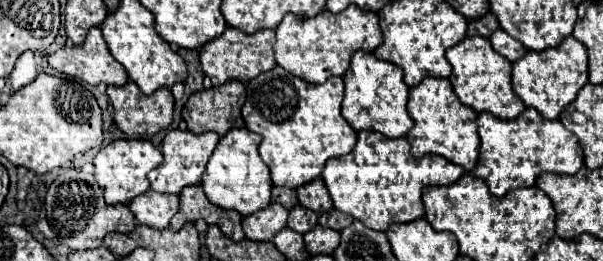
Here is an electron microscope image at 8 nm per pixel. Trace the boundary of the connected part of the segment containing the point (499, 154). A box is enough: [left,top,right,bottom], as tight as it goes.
[470,109,584,195]

